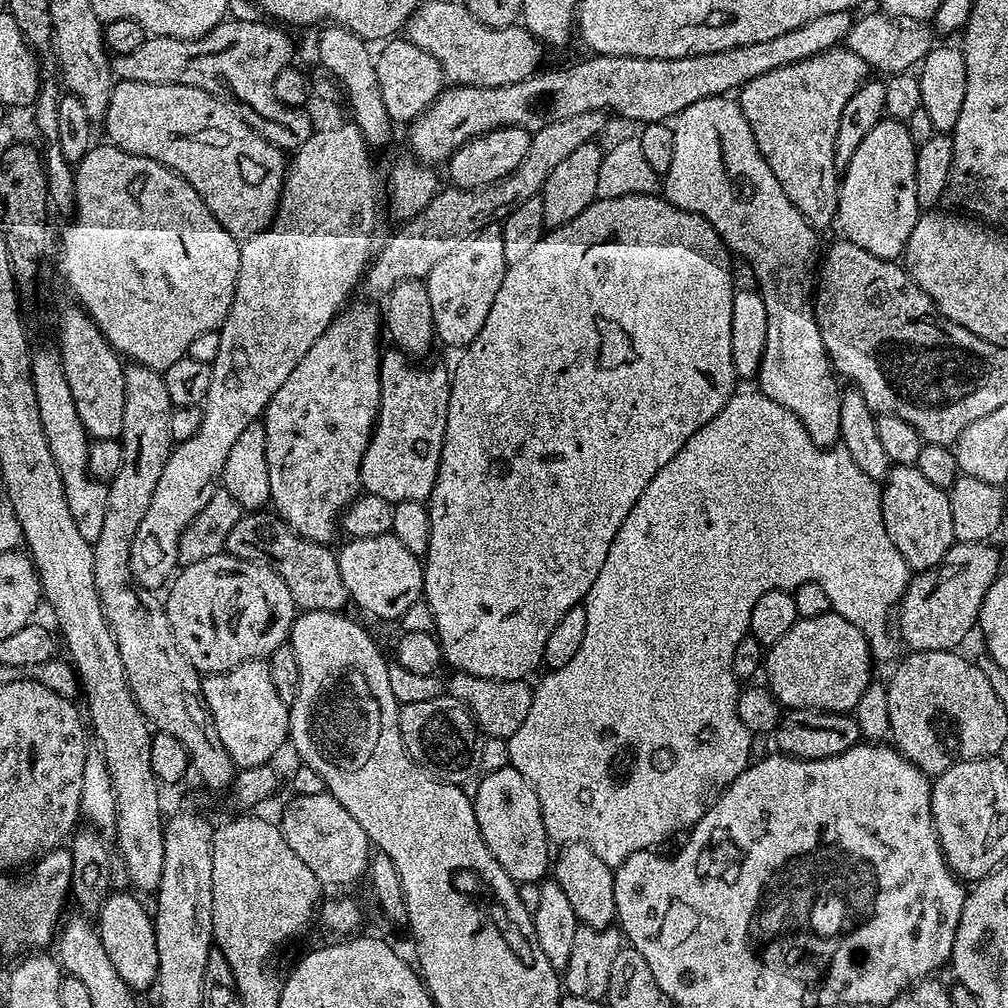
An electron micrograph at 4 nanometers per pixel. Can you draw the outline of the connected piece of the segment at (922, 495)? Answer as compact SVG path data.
M898 464L888 469L880 490L882 522L894 550L902 554L913 573L925 572L942 562L946 550L957 543L954 534L954 514L950 514L950 498L945 489L924 478L914 464Z

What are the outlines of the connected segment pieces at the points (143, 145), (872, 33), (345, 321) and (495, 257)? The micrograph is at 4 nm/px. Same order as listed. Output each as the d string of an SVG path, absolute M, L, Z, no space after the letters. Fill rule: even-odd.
M121 80L110 94L110 106L104 115L102 127L108 131L107 139L116 147L164 164L171 172L177 172L182 179L190 182L190 186L198 190L202 202L206 202L210 214L214 214L214 218L218 218L218 222L222 222L222 226L236 240L243 242L249 236L258 234L276 216L286 175L285 153L259 136L232 105L206 90L185 84Z
M875 11L868 12L865 16L857 15L853 19L846 47L854 54L858 54L858 58L862 58L862 62L866 62L869 69L876 74L895 74L915 69L934 46L933 29L919 20L893 18L883 11Z
M352 302L341 308L330 322L330 326L326 326L322 338L318 338L318 342L314 342L314 346L310 346L310 350L306 350L302 362L298 362L298 366L294 366L290 378L286 378L286 382L282 382L278 394L274 394L274 398L270 398L262 417L266 430L266 466L270 470L271 507L281 520L285 520L296 531L298 536L319 544L331 545L333 543L332 539L335 538L336 532L338 536L338 521L344 509L362 492L360 467L362 458L366 454L366 446L372 437L372 429L376 426L376 415L380 409L380 358L382 355L380 336L382 340L382 312L377 305L375 308L372 304Z
M495 223L466 238L458 250L446 254L446 258L442 258L442 262L430 270L426 283L439 343L463 350L470 342L474 342L474 338L478 338L478 330L482 330L486 317L490 315L494 294L498 294L498 286L502 286L508 266L506 254L502 254L502 230L500 224Z

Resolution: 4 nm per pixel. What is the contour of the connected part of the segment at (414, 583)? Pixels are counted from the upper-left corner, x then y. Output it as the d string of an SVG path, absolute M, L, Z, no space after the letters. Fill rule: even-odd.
M390 534L374 538L349 539L344 549L339 549L336 561L346 582L349 601L364 612L380 620L399 621L414 603L424 595L424 566L421 557L410 554L398 538Z

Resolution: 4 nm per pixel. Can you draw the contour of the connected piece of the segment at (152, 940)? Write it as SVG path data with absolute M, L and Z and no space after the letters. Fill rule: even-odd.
M113 891L106 898L98 917L98 927L102 946L106 946L106 954L110 954L110 962L114 962L114 970L118 970L122 982L131 988L133 993L141 994L158 980L158 946L156 945L156 926L151 911L144 909L139 895L131 891Z

